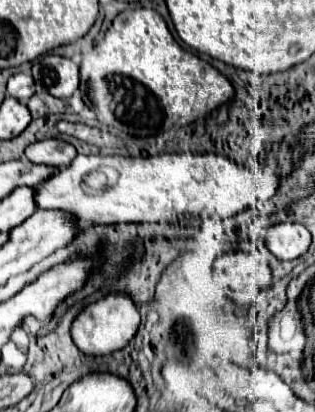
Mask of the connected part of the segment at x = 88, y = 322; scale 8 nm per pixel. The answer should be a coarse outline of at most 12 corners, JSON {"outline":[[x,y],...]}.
{"outline":[[125,294],[87,306],[71,326],[83,354],[123,350],[139,310]]}

